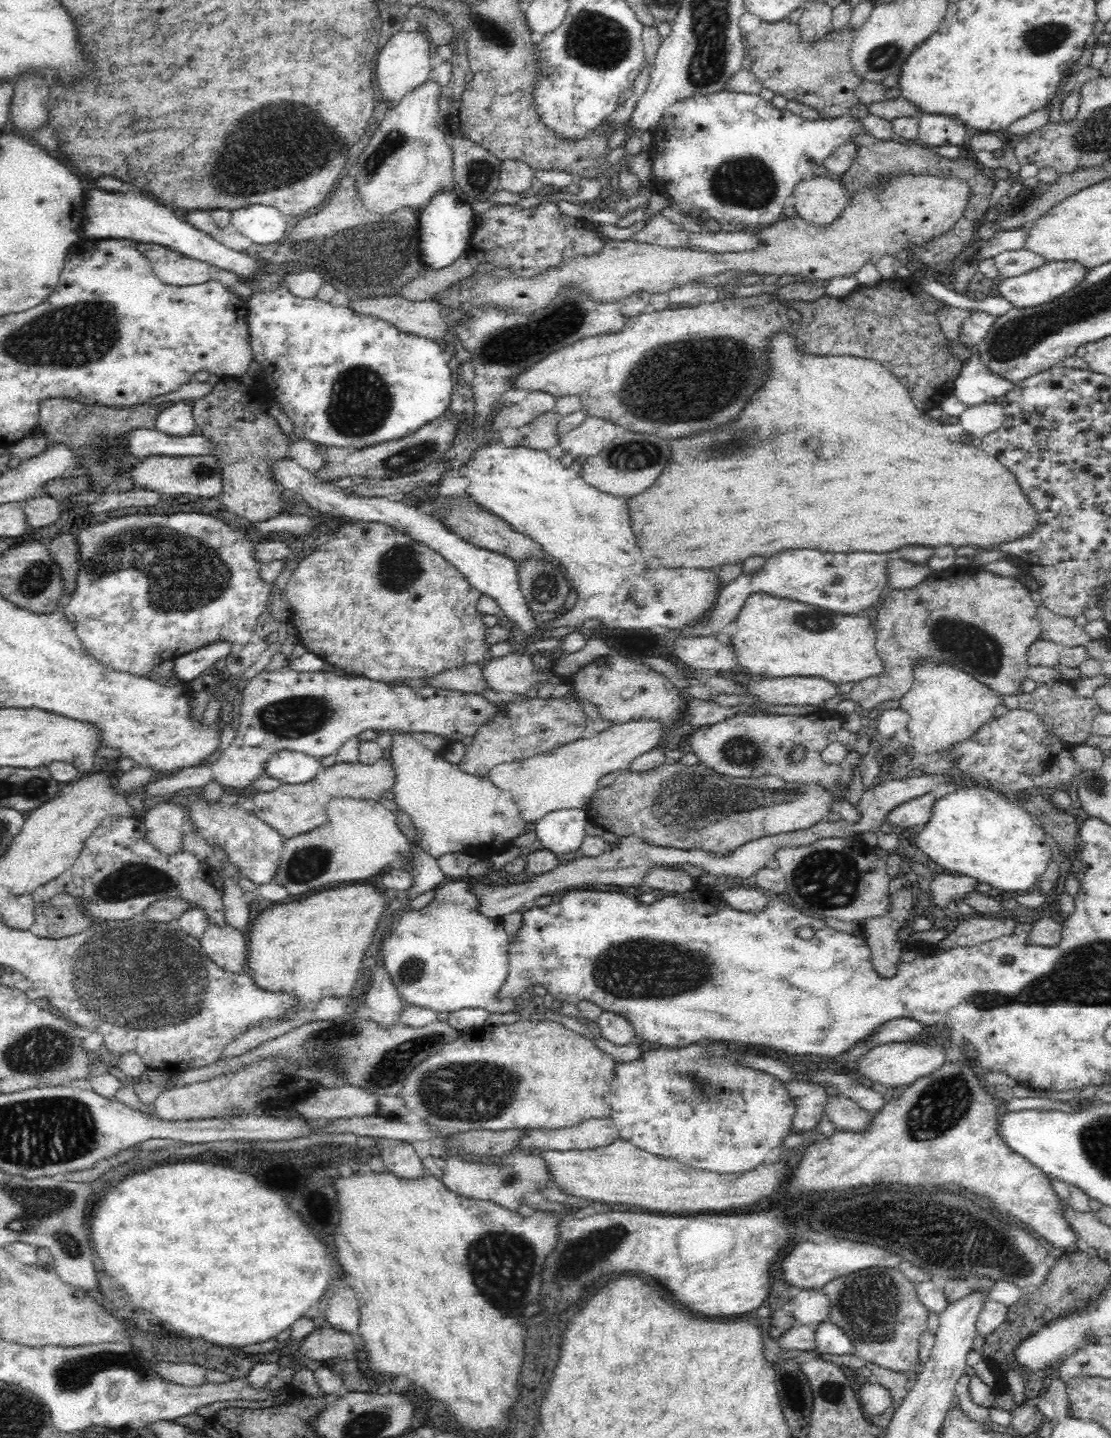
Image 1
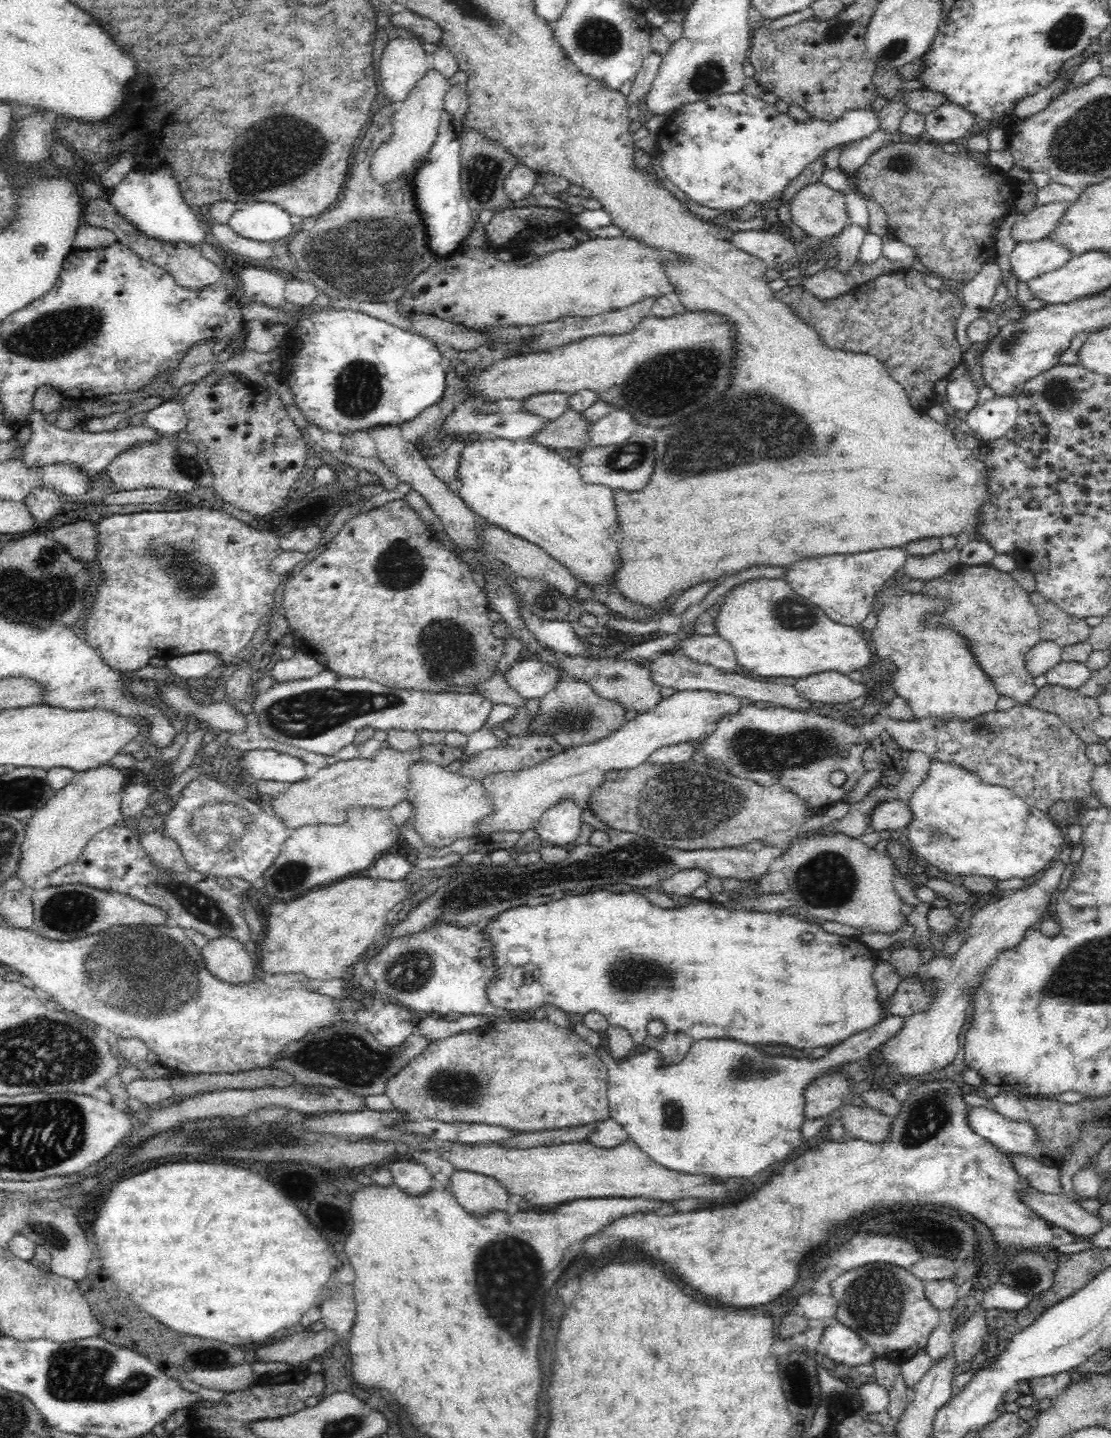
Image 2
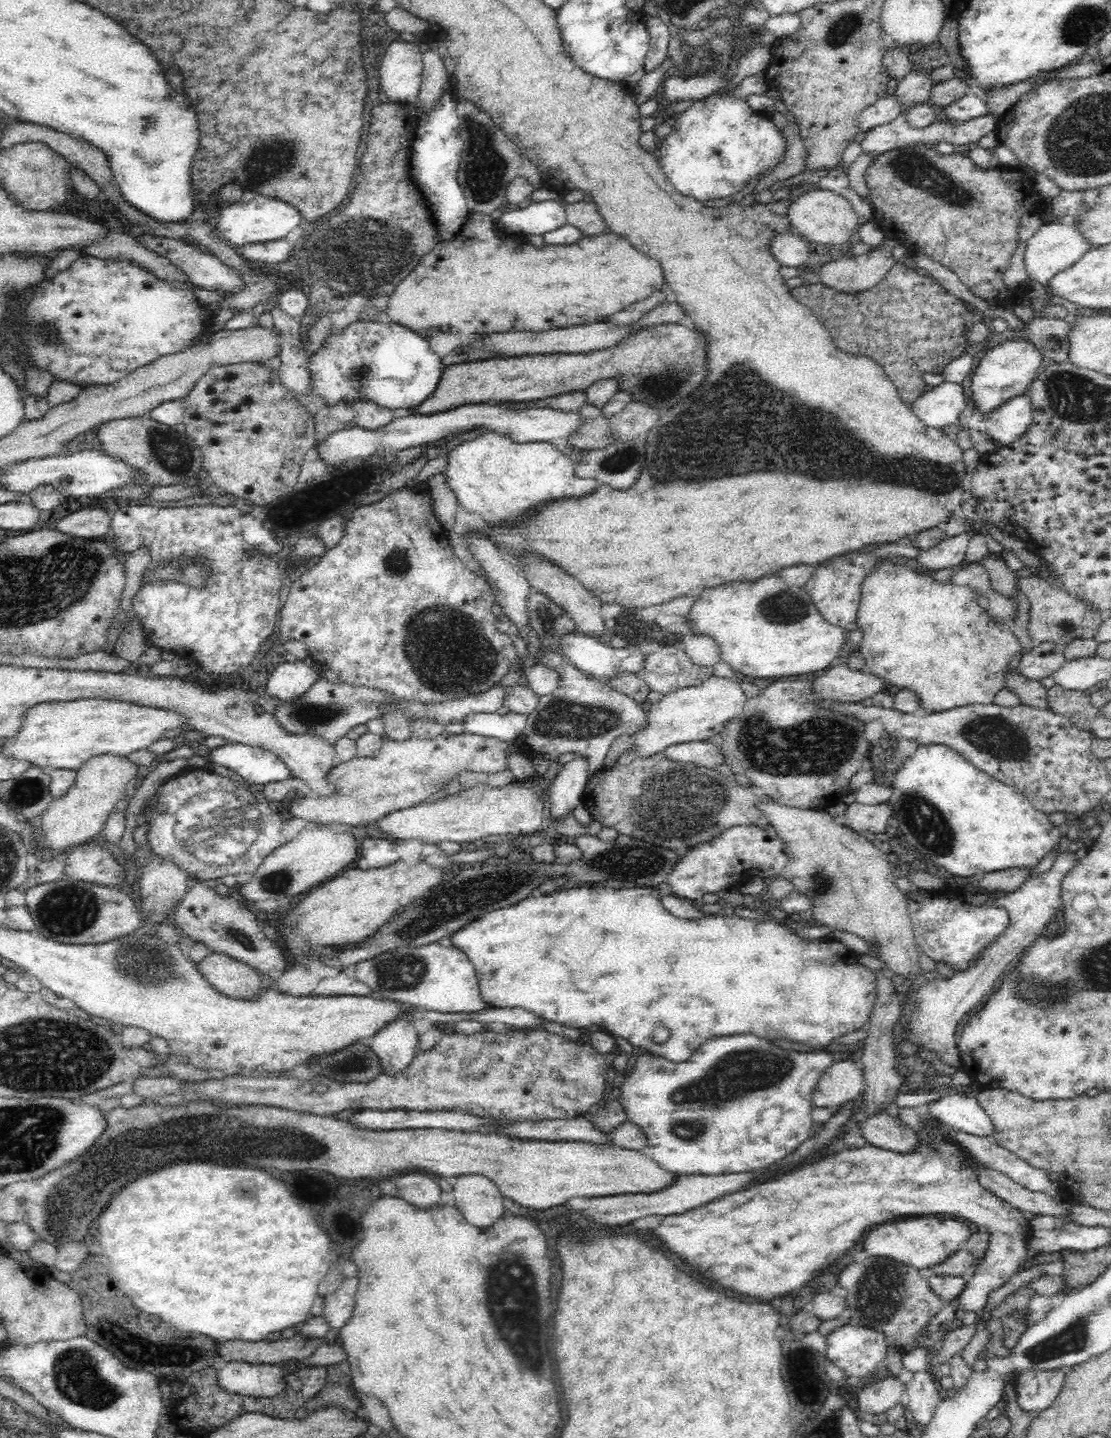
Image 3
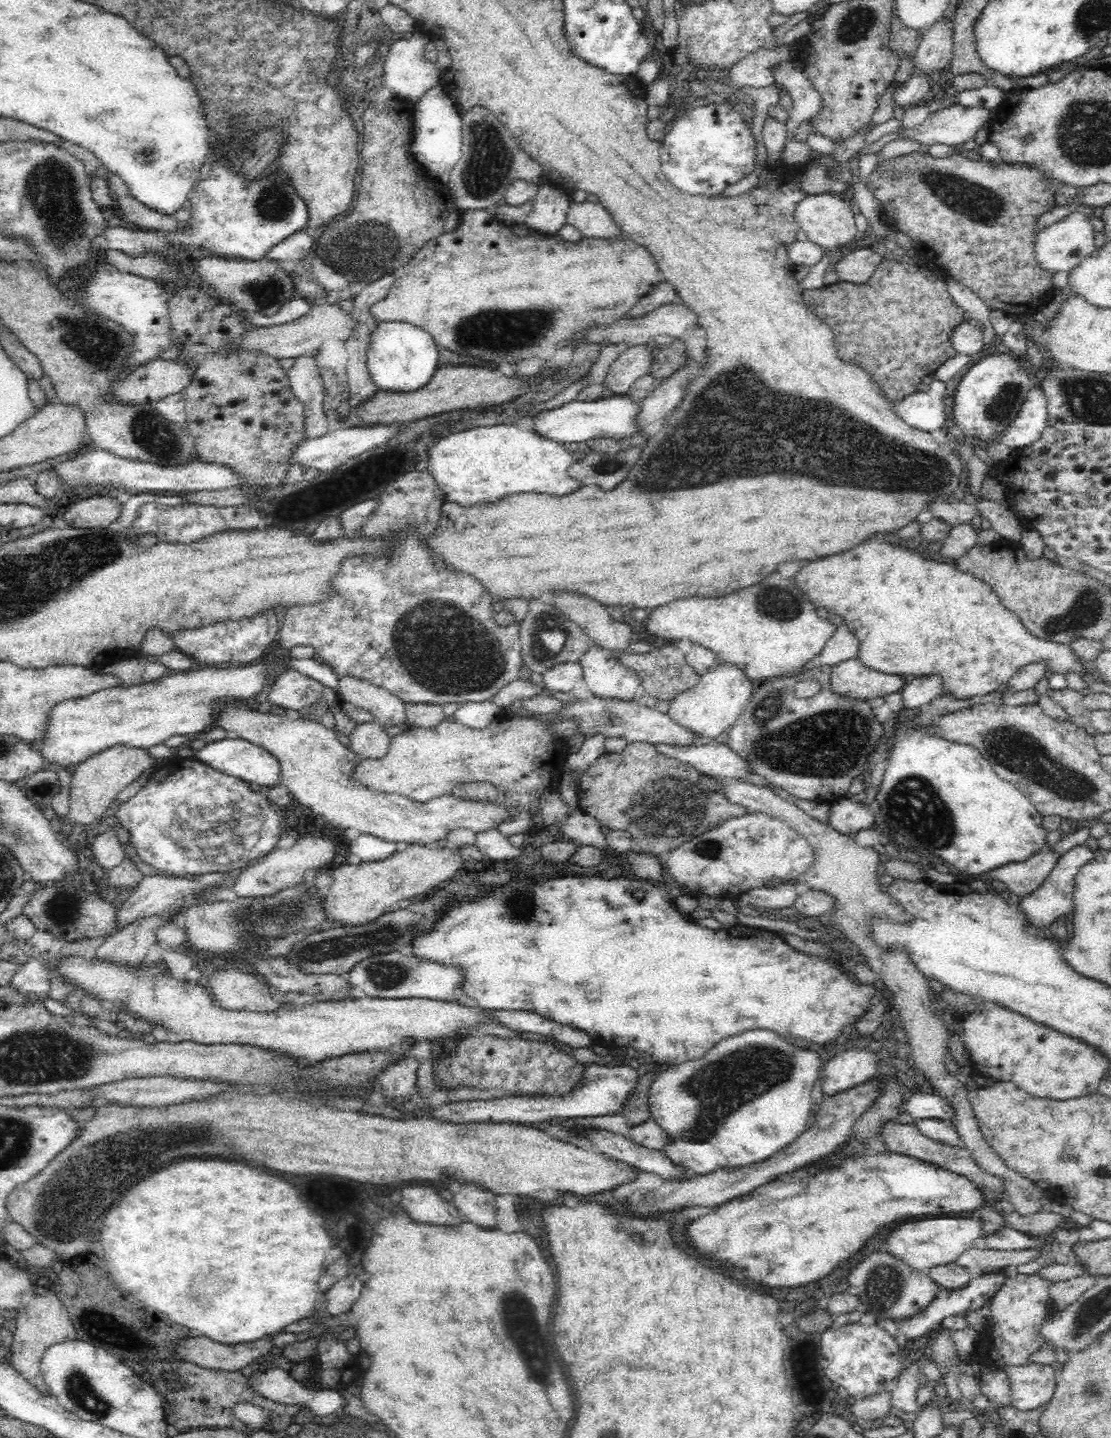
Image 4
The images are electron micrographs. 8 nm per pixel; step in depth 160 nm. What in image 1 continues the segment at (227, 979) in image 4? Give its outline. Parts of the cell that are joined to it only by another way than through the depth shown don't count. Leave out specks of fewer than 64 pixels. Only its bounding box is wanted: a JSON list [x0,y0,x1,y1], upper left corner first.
[201,923,246,973]

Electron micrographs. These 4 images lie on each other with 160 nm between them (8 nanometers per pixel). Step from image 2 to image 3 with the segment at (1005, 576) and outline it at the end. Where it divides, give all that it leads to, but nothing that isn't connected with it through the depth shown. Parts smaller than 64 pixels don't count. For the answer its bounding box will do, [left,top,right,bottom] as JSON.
[947,563,1047,709]

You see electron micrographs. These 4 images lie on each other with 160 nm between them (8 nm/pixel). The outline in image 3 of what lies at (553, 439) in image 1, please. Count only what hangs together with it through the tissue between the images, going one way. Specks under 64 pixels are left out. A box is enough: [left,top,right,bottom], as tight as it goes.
[562,404,616,451]

